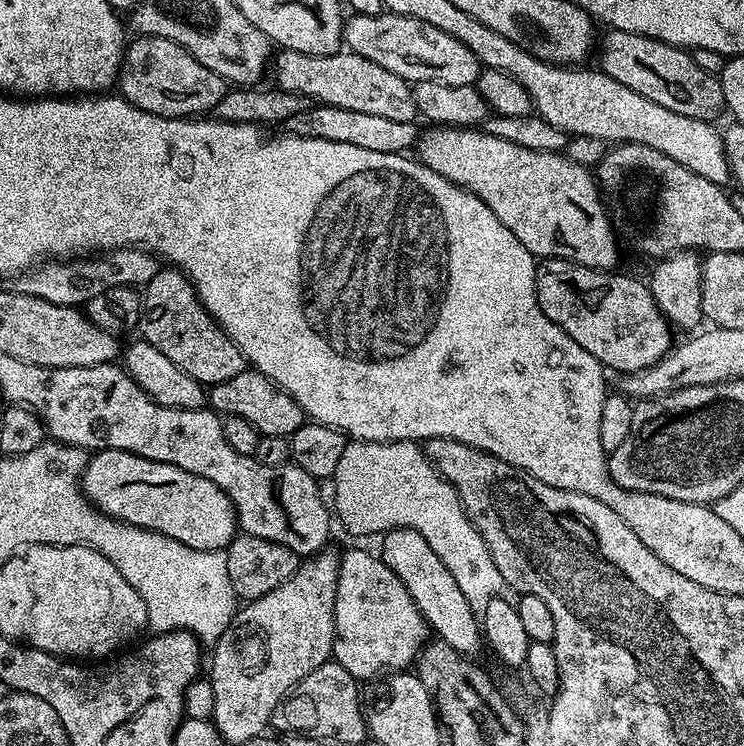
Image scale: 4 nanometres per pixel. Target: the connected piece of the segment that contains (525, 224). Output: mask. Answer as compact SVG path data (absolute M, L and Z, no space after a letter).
M447 126L429 127L429 132L419 137L414 145L415 155L421 164L430 170L442 174L451 184L465 188L480 197L490 210L530 250L537 258L569 260L587 268L601 270L615 269L620 260L620 248L616 245L617 233L610 219L609 209L602 199L596 177L589 169L575 164L567 155L560 152L543 152L530 150L526 146L516 146L514 142L506 142L506 138L498 138L479 127L449 128Z

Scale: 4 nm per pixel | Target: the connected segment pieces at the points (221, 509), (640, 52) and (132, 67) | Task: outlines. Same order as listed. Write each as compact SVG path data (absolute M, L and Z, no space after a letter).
M121 448L99 449L84 468L82 487L89 501L108 516L166 534L194 550L219 552L227 549L238 534L234 506L214 482Z
M617 28L605 33L598 44L598 68L610 78L614 78L614 82L622 82L622 86L638 90L638 94L650 98L650 102L658 102L658 106L666 106L666 110L674 110L674 114L686 114L686 118L712 122L717 119L715 116L719 112L725 111L719 79L698 66L691 51Z
M161 36L135 37L136 41L127 45L124 60L120 63L120 75L118 77L118 92L125 100L134 106L146 110L155 116L169 118L188 118L193 114L211 113L222 102L222 98L230 89L227 80L224 80L214 70L206 70L202 62L198 62L178 42L170 42L170 38Z

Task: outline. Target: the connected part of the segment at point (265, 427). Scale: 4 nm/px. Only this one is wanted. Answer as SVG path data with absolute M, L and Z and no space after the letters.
M255 370L239 372L226 382L211 385L206 400L211 411L217 414L246 418L246 422L250 422L257 428L261 436L291 438L306 423L302 406L298 406L298 402L294 402L294 398L290 394L286 394L281 388L276 387L270 377Z

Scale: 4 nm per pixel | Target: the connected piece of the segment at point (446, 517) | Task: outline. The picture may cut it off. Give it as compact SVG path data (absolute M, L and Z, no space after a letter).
M352 440L345 443L330 484L336 487L335 515L338 520L340 515L350 535L372 536L375 532L392 532L395 528L418 530L418 534L430 542L430 550L442 558L442 566L450 570L473 612L483 614L503 593L500 591L505 591L502 574L498 574L498 566L494 566L494 558L490 558L482 534L478 534L464 513L455 486L440 475L417 441Z

